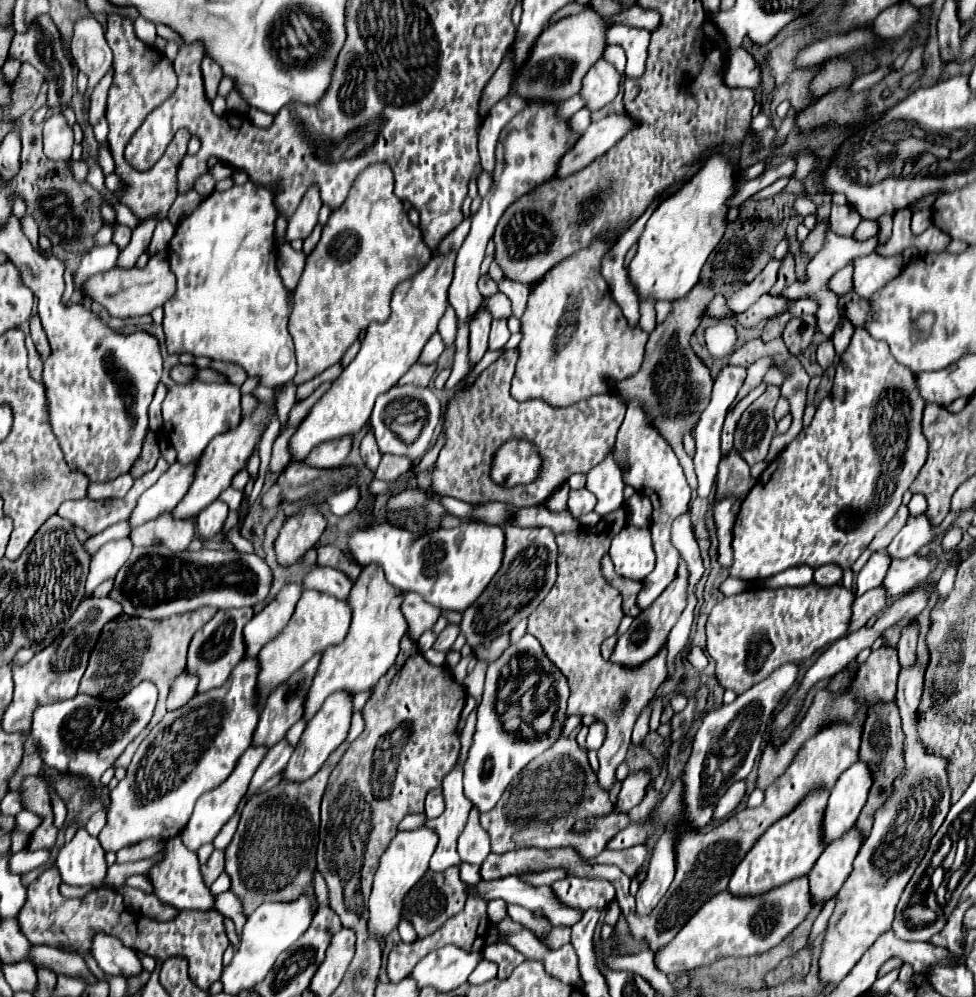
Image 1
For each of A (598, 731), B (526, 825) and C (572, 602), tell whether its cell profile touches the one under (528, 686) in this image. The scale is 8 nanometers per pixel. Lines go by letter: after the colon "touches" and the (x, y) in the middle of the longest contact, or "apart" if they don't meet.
A: apart
B: touches (501, 795)
C: touches (555, 666)

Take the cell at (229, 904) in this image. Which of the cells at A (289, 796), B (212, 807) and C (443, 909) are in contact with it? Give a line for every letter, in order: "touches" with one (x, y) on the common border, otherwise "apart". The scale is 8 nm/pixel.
A: touches (240, 902)
B: apart
C: apart

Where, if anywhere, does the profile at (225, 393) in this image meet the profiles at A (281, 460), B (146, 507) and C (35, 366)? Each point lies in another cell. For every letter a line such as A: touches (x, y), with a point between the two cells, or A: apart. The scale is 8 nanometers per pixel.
A: apart
B: touches (184, 464)
C: apart

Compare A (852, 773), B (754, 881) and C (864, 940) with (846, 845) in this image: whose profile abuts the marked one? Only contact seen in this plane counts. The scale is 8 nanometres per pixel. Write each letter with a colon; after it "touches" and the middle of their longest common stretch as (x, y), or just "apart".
A: touches (839, 837)
B: touches (816, 860)
C: touches (851, 869)

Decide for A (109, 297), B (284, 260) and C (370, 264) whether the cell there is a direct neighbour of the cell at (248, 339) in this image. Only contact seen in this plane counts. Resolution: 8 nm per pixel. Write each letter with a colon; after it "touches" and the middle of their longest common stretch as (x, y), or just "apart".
A: touches (175, 278)
B: touches (278, 270)
C: touches (292, 338)

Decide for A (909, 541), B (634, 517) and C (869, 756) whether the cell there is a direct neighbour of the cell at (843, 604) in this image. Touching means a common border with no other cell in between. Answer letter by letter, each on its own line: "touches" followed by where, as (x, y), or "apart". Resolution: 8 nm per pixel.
A: apart
B: apart
C: apart

